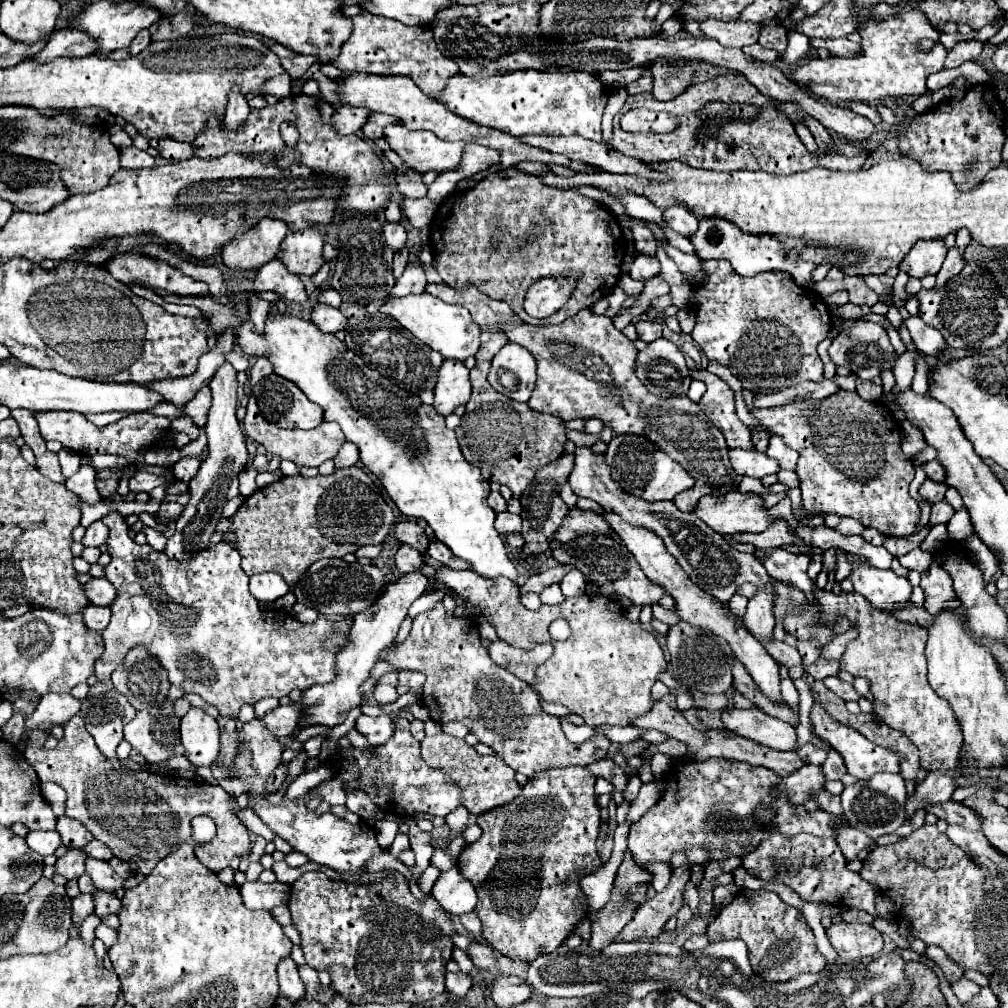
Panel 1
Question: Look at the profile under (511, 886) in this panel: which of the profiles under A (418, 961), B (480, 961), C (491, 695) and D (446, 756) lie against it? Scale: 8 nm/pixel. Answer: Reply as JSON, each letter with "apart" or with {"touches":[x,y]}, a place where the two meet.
{"A":"apart","B":{"touches":[491,946]},"C":{"touches":[557,767]},"D":{"touches":[500,805]}}

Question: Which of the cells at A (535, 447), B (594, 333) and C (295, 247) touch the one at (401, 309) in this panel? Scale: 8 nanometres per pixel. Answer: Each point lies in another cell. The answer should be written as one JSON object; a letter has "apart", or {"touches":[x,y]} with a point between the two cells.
{"A":{"touches":[480,343]},"B":{"touches":[456,304]},"C":"apart"}

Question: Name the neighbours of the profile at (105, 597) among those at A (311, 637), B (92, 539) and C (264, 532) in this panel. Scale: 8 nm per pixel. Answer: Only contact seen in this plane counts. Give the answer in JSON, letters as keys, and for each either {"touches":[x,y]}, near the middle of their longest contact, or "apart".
{"A":{"touches":[114,587]},"B":"apart","C":"apart"}

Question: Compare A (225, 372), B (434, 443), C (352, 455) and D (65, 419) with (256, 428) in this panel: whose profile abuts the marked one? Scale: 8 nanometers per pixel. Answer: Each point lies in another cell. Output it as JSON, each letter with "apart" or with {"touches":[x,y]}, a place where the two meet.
{"A":{"touches":[243,431]},"B":{"touches":[339,426]},"C":{"touches":[339,450]},"D":"apart"}

